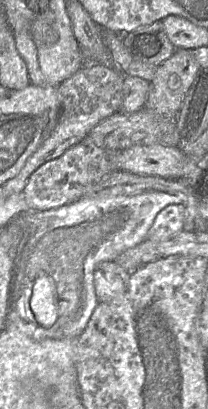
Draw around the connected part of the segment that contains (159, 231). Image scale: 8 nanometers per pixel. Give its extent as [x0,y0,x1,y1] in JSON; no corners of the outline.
[147,204,186,241]

